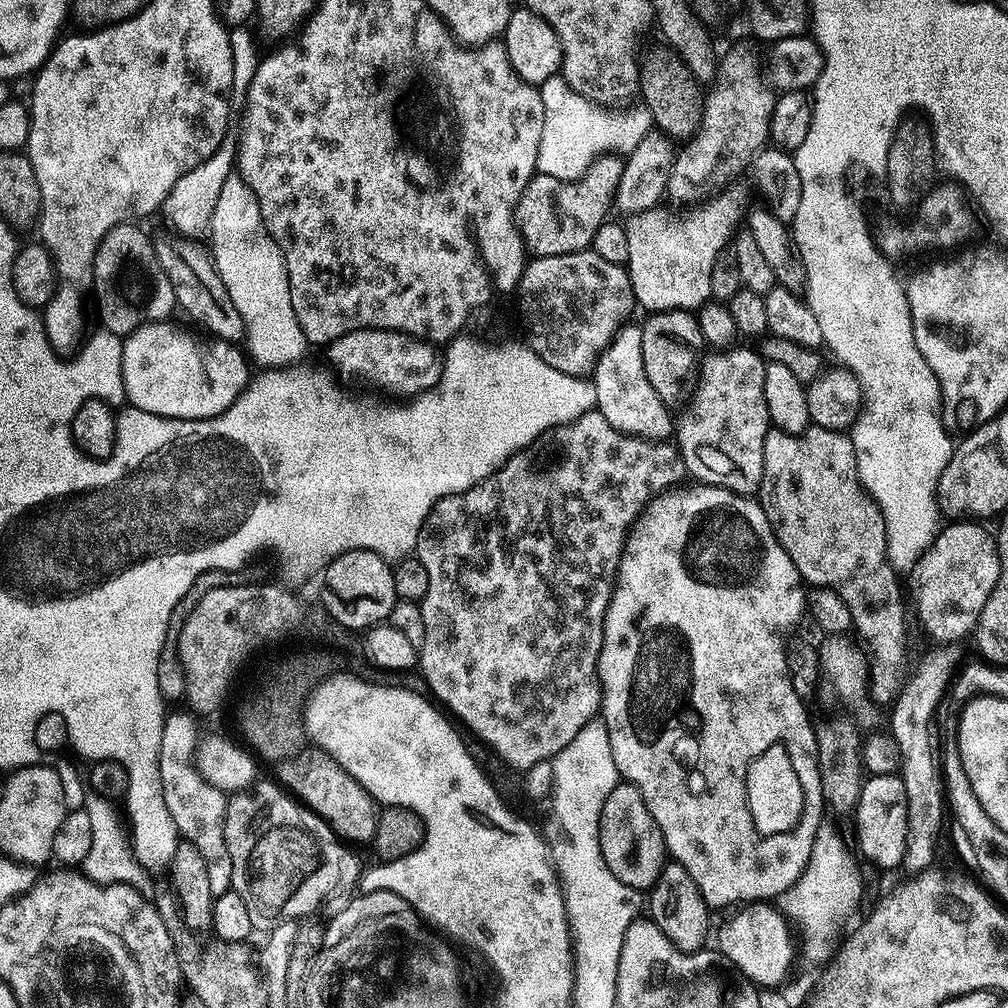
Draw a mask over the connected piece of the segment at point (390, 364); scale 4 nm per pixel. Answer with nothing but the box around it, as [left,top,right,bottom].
[326,328,442,398]

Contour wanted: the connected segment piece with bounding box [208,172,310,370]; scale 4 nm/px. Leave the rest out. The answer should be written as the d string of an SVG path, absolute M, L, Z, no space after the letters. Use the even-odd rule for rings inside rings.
M233 172L224 180L208 240L212 242L212 260L230 294L230 302L234 302L238 314L242 314L244 340L248 344L246 352L251 363L260 364L256 366L264 370L299 365L310 345L302 334L302 326L298 326L298 318L294 318L294 306L290 306L290 282L284 256L262 222L257 196L239 173Z

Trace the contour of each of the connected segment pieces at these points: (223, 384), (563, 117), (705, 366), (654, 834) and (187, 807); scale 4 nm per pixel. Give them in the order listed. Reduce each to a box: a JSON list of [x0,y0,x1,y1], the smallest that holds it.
[[122,320,250,420],[537,74,653,180],[674,346,770,498],[600,782,666,889],[160,711,228,881]]

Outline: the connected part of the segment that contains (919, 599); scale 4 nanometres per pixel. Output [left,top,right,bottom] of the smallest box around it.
[910,520,1000,646]

